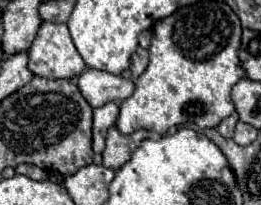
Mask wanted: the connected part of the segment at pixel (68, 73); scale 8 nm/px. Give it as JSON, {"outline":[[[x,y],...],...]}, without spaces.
{"outline":[[[44,22],[28,54],[28,68],[32,70],[32,74],[42,78],[70,80],[86,70],[86,64],[78,54],[66,24]]]}

